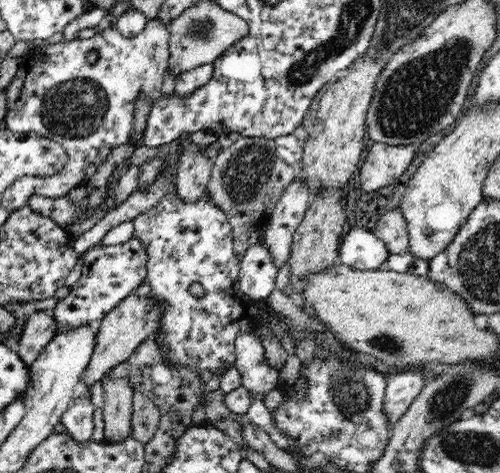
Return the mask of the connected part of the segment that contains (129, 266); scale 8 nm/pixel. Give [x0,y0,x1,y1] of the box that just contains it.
[53,236,149,334]

